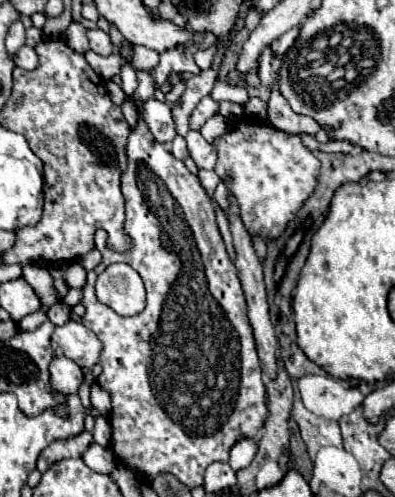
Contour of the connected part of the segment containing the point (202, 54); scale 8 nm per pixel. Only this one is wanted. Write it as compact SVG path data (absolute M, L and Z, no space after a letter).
M217 40L211 47L207 48L204 51L198 50L194 54L195 62L201 70L205 70L211 65L214 54L217 51L216 44L217 44Z

